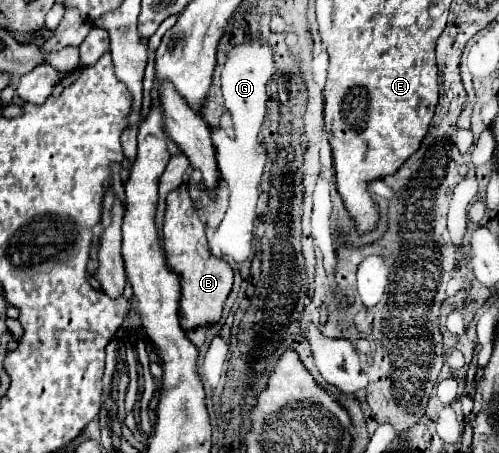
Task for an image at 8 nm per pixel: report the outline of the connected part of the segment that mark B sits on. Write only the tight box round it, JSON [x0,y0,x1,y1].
[164,186,234,330]

